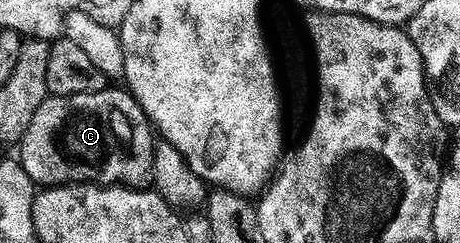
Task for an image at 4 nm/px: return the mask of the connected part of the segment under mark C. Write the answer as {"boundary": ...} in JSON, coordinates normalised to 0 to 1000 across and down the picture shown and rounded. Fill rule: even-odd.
{"boundary":[[[239,350],[207,383],[109,391],[98,407],[93,432],[76,449],[67,514],[59,514],[46,551],[41,667],[72,757],[91,774],[128,770],[137,753],[217,753],[304,774],[328,737],[335,593],[337,527],[317,481],[315,453],[278,370],[261,374],[254,350]]]}

